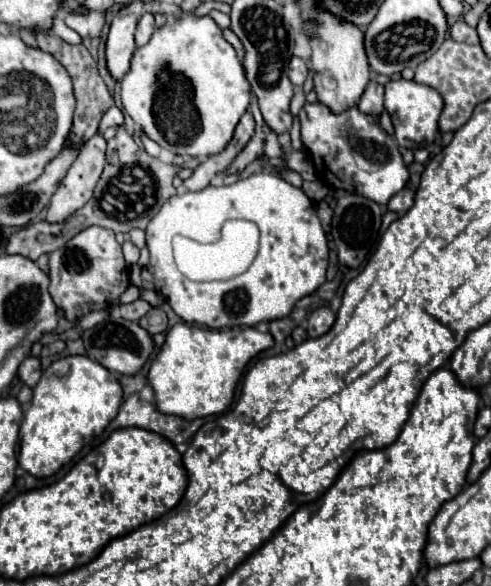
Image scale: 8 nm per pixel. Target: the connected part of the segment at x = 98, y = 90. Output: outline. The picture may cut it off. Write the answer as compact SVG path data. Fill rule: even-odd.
M19 32L21 40L31 46L31 48L39 48L43 52L49 52L55 60L59 60L65 70L69 72L71 80L73 80L73 90L75 90L75 100L77 100L77 108L75 108L75 118L73 118L73 126L71 126L71 132L69 132L69 144L85 144L91 136L97 134L97 126L99 126L99 120L101 116L111 108L115 106L115 100L113 96L109 94L103 78L99 76L97 72L97 64L95 60L91 58L91 54L87 52L87 48L83 44L79 46L71 46L67 42L63 42L61 38L57 36L37 36L37 32Z

